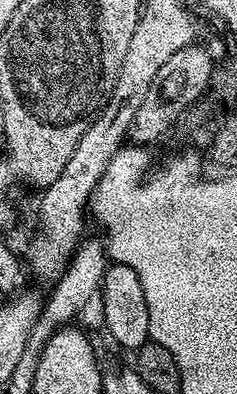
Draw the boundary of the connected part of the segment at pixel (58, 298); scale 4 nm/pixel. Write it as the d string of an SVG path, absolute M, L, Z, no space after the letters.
M85 238L80 243L71 259L68 260L68 267L60 278L55 280L52 292L46 295L46 302L43 304L43 311L40 318L33 325L30 335L27 337L26 346L22 351L21 359L28 359L28 363L38 363L41 359L42 350L50 341L50 337L59 331L61 327L67 327L73 322L75 315L91 301L97 298L98 292L104 286L104 275L110 266L109 256L106 254L106 247L103 242L96 239Z

